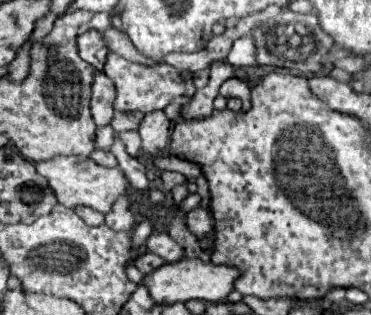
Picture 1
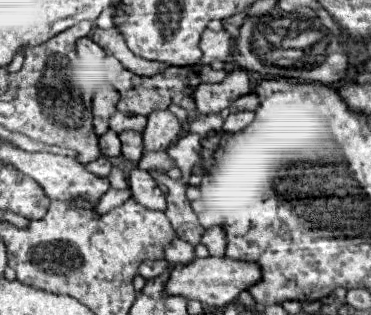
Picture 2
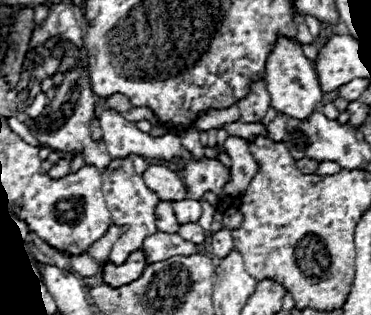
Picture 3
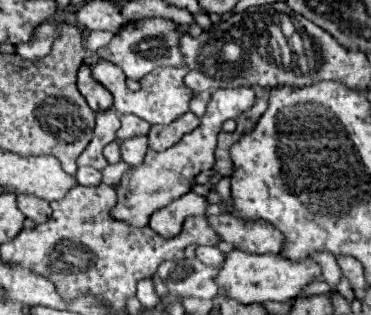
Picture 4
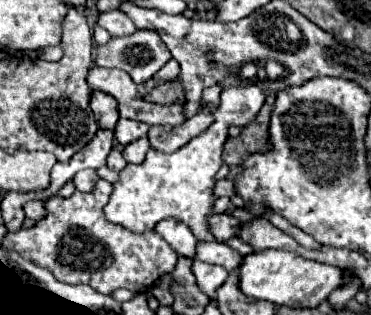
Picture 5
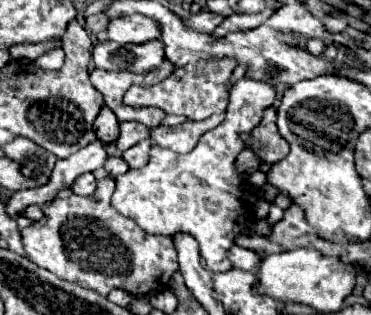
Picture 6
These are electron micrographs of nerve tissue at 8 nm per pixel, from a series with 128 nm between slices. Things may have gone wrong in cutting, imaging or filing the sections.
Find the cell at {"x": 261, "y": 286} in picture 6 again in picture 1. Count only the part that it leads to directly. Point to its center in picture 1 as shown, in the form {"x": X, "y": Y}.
{"x": 190, "y": 279}

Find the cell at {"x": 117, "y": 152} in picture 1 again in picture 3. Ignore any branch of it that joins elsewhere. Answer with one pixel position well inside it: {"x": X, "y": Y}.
{"x": 244, "y": 166}

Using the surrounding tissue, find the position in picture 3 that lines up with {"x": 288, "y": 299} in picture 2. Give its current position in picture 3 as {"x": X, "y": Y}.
{"x": 300, "y": 26}

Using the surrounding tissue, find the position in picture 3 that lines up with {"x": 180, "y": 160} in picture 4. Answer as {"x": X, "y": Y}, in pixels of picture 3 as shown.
{"x": 189, "y": 162}

